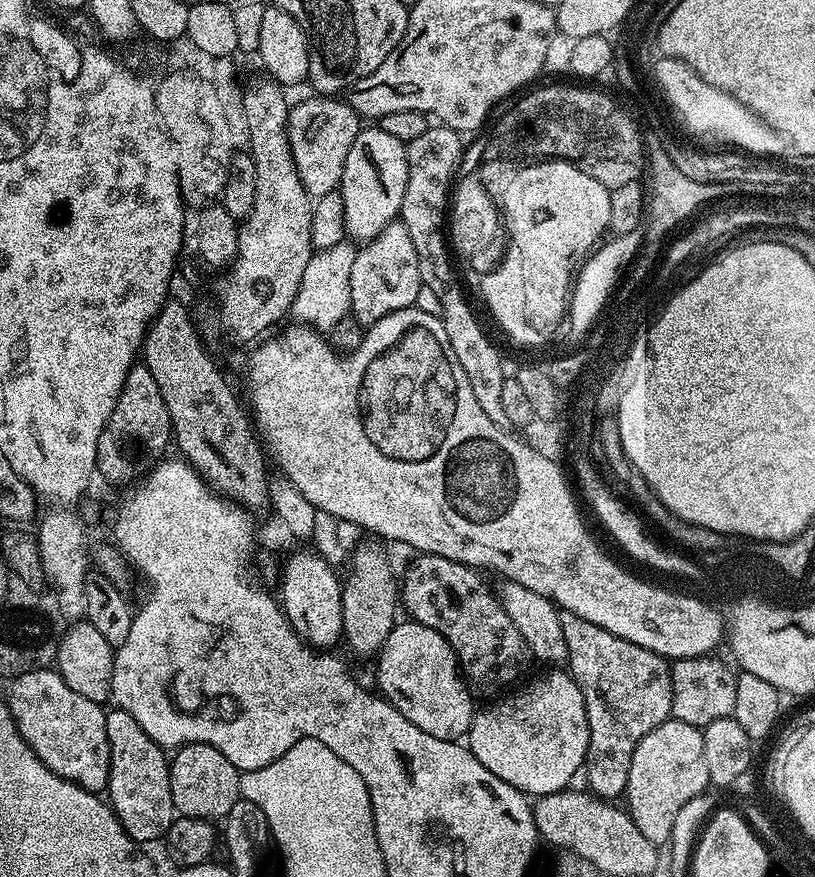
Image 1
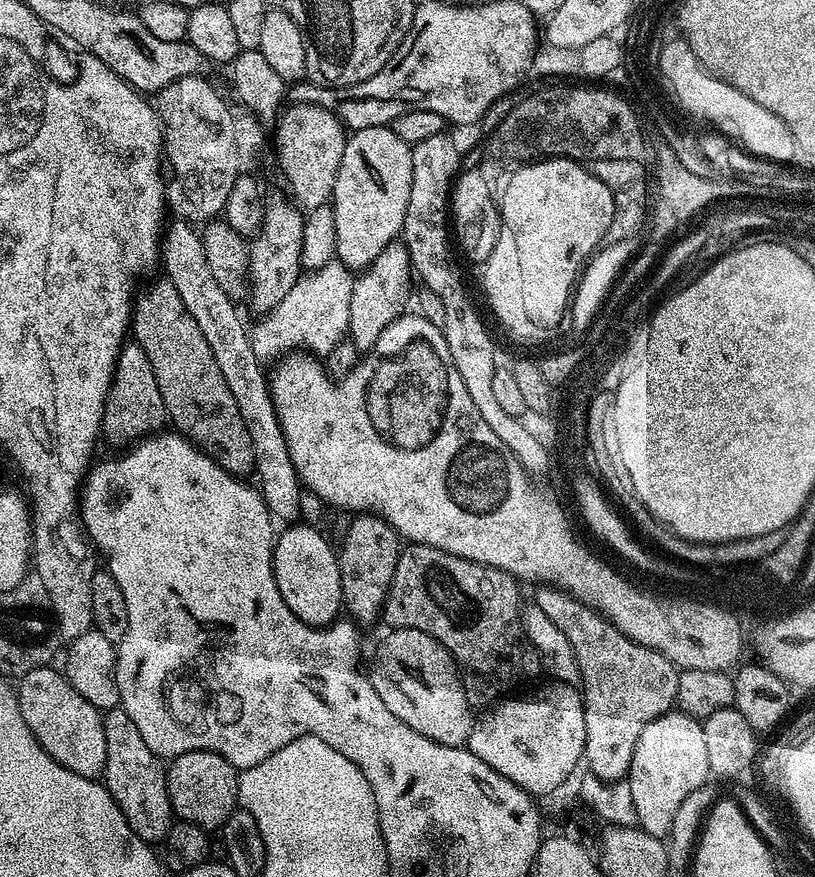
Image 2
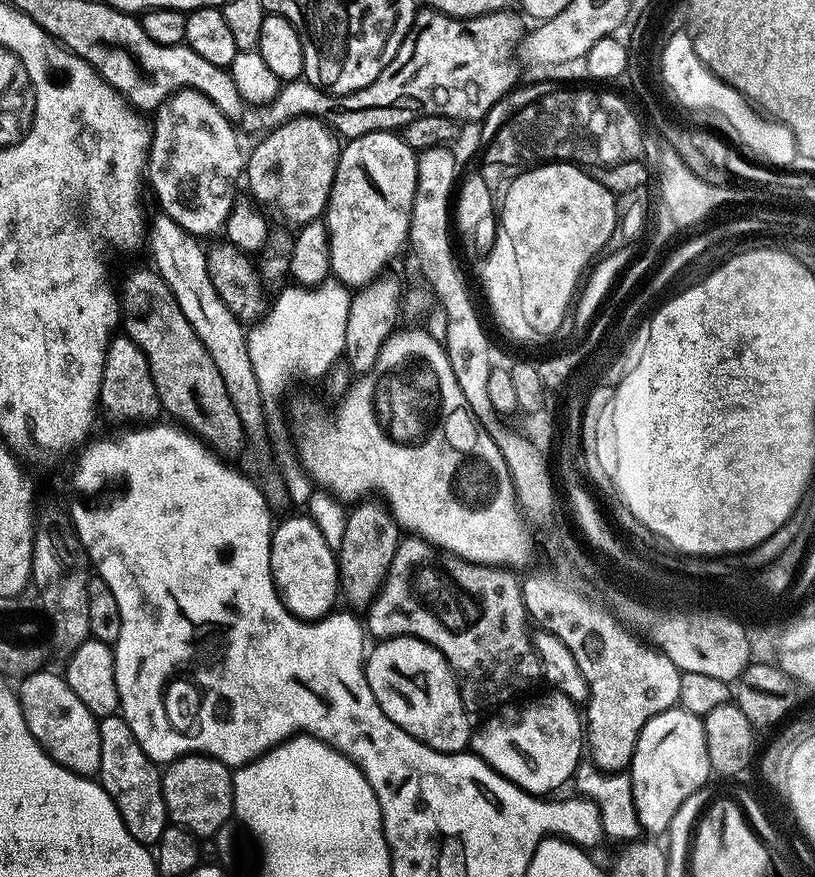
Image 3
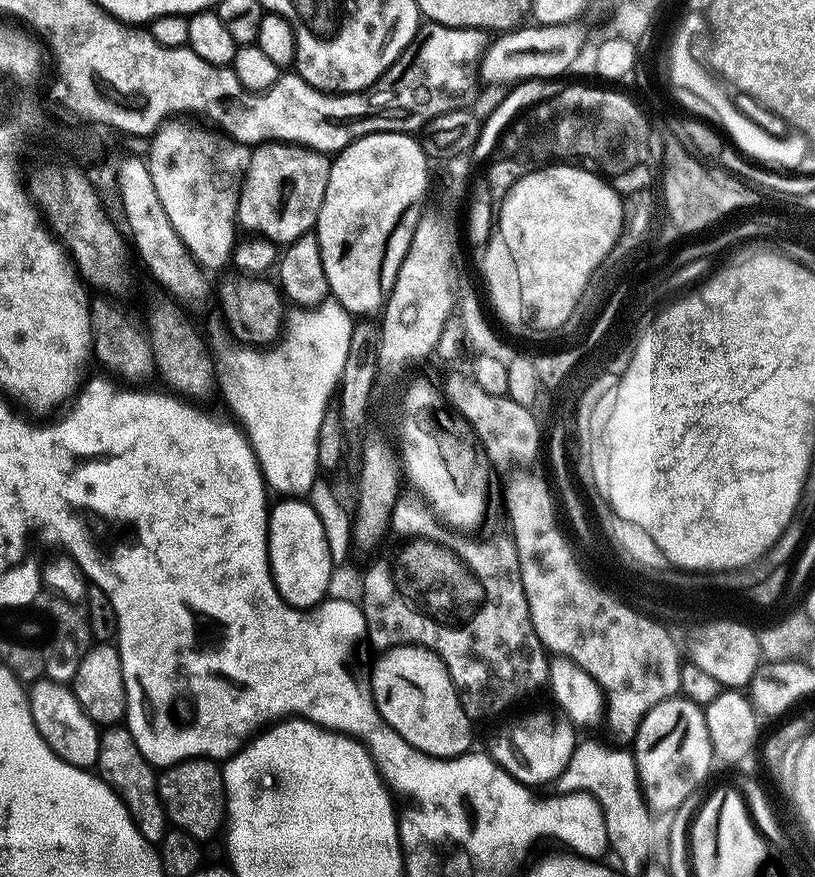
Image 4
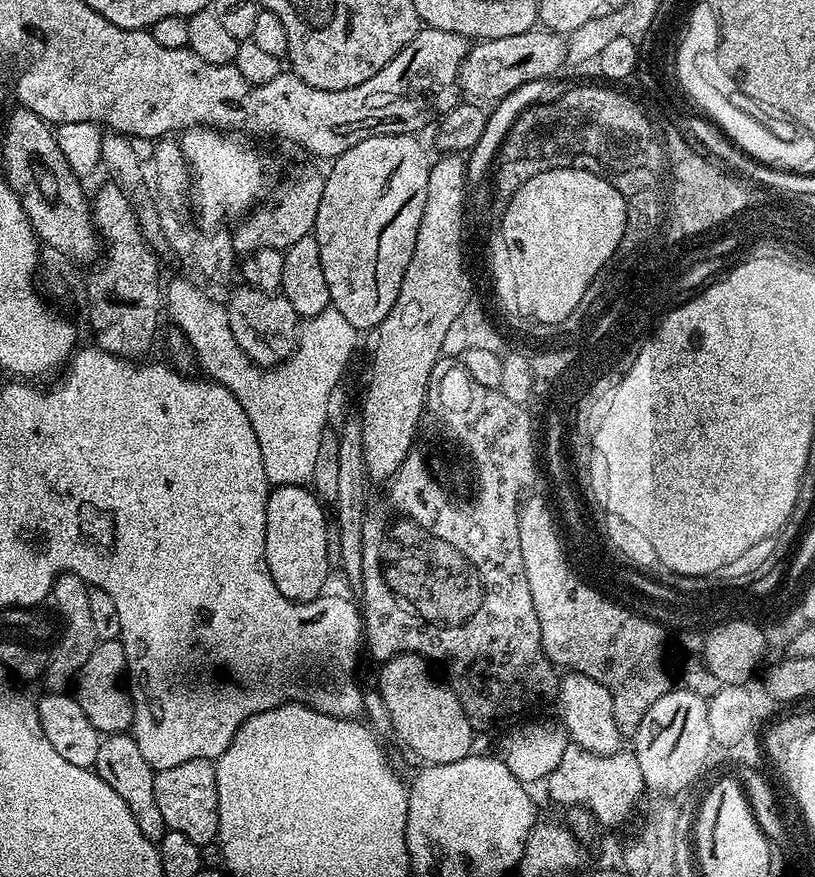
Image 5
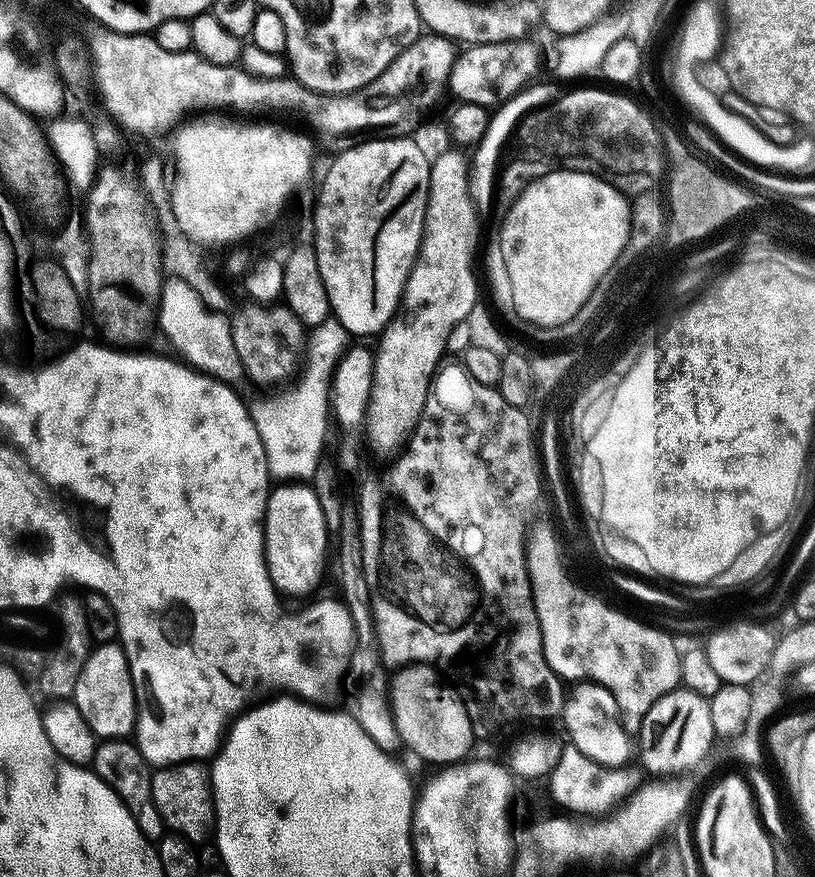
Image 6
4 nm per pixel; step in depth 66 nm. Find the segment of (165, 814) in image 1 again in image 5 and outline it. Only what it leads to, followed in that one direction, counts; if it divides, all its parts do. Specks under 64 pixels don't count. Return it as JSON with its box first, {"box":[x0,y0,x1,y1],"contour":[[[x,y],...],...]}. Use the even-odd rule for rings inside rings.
{"box":[94,734,166,841],"contour":[[[131,734],[105,735],[98,746],[98,758],[94,771],[102,778],[102,782],[106,782],[106,786],[110,786],[110,790],[114,790],[114,794],[118,794],[118,798],[122,798],[122,802],[126,802],[130,814],[134,814],[134,822],[138,830],[142,830],[142,834],[146,834],[146,838],[150,841],[161,840],[166,829],[162,810],[158,810],[158,802],[154,799],[156,772],[150,766],[150,762],[142,758],[142,750],[138,750],[135,736]]]}

